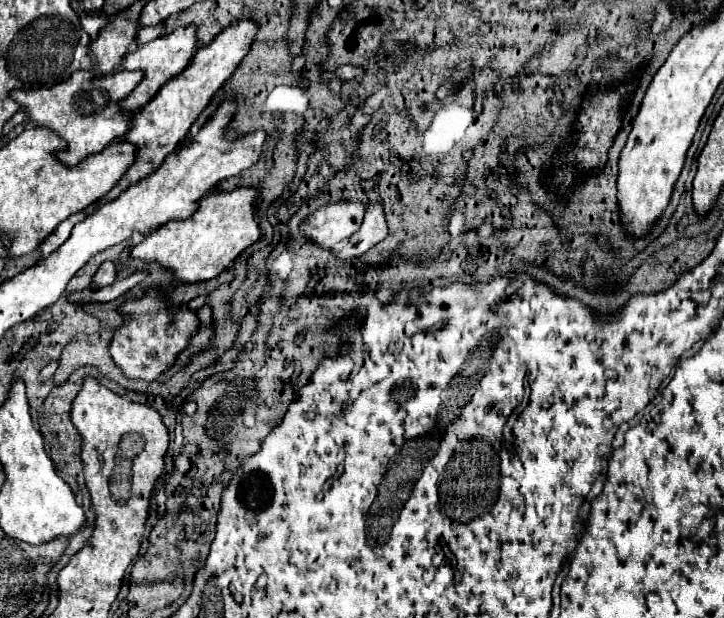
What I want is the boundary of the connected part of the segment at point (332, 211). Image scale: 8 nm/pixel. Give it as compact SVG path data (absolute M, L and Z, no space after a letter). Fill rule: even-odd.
M339 201L317 209L301 229L319 247L331 249L333 245L349 239L363 221L365 207L359 201Z

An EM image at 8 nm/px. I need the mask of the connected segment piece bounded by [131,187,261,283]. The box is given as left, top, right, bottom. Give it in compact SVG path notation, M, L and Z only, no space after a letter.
M237 187L229 193L213 191L201 199L199 209L189 219L165 223L163 227L155 229L137 247L133 247L131 255L135 259L159 261L161 265L167 265L177 281L193 283L215 279L225 269L229 269L229 265L243 249L261 239L261 229L255 221L257 199L257 189Z

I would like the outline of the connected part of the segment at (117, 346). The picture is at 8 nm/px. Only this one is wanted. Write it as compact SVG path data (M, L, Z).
M147 289L139 299L127 301L117 309L123 315L123 323L115 329L111 337L109 355L113 363L121 369L121 373L129 379L159 379L175 365L177 355L187 349L191 337L201 327L197 311L167 303L165 297L167 295L159 289Z

